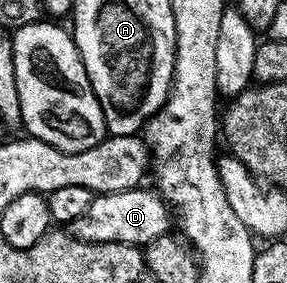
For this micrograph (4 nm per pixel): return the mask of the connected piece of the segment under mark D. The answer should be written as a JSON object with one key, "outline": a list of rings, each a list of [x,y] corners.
{"outline":[[[140,185],[121,193],[95,195],[89,209],[85,209],[85,213],[81,213],[81,217],[77,217],[77,221],[70,223],[71,234],[81,241],[89,241],[90,243],[133,243],[136,245],[149,244],[157,237],[168,234],[173,227],[172,208],[158,190],[146,191],[145,188],[146,186]]]}

